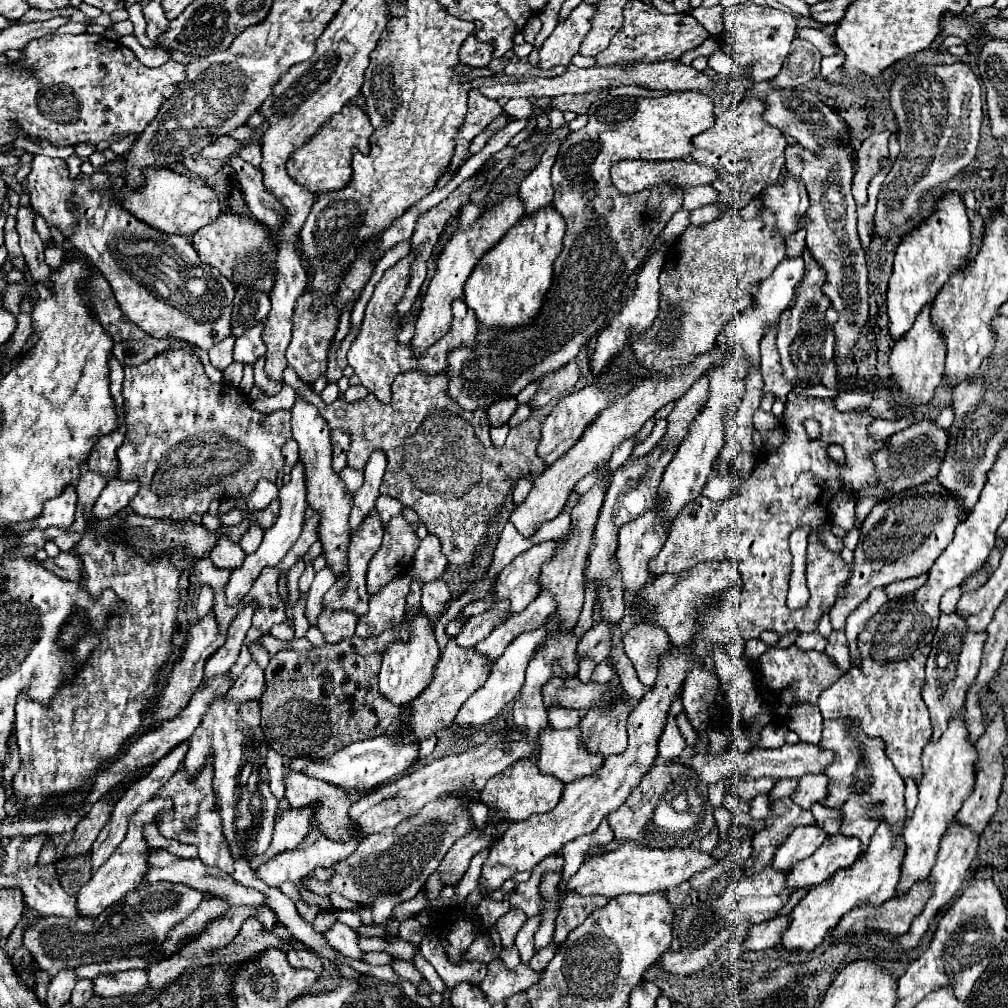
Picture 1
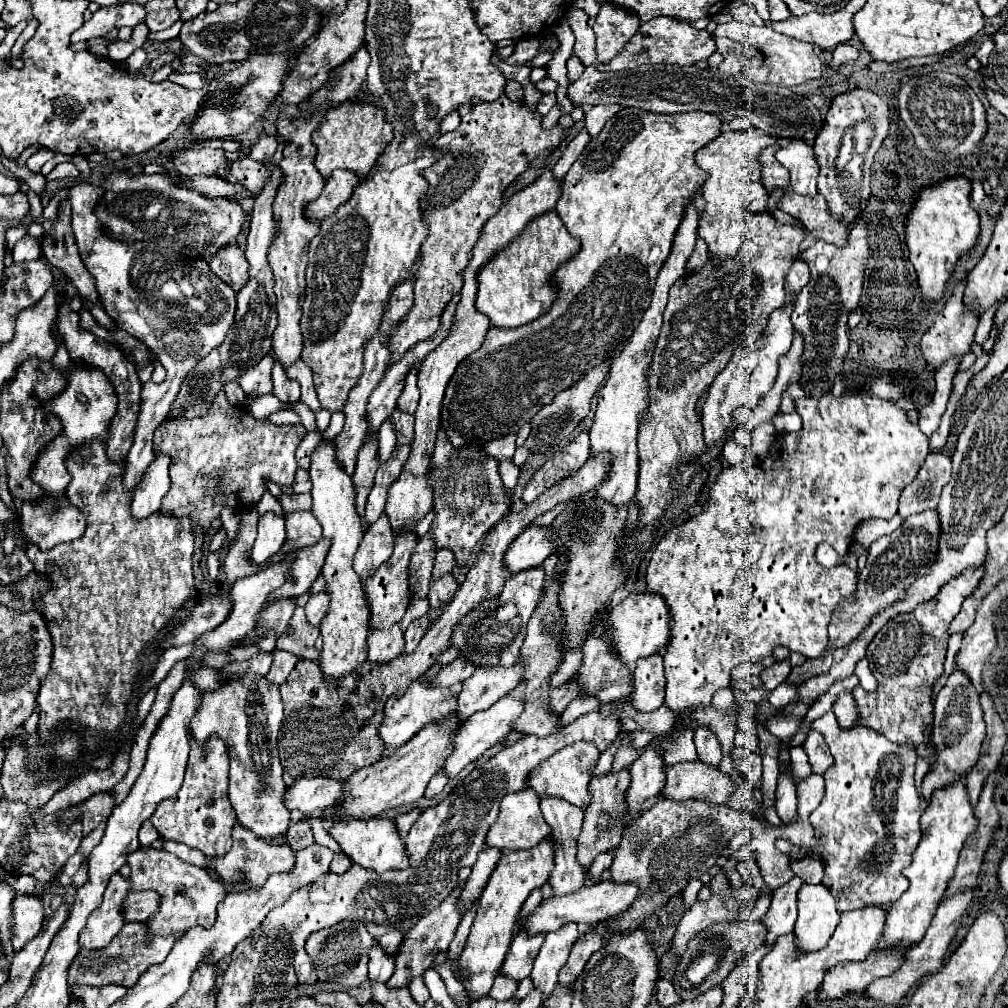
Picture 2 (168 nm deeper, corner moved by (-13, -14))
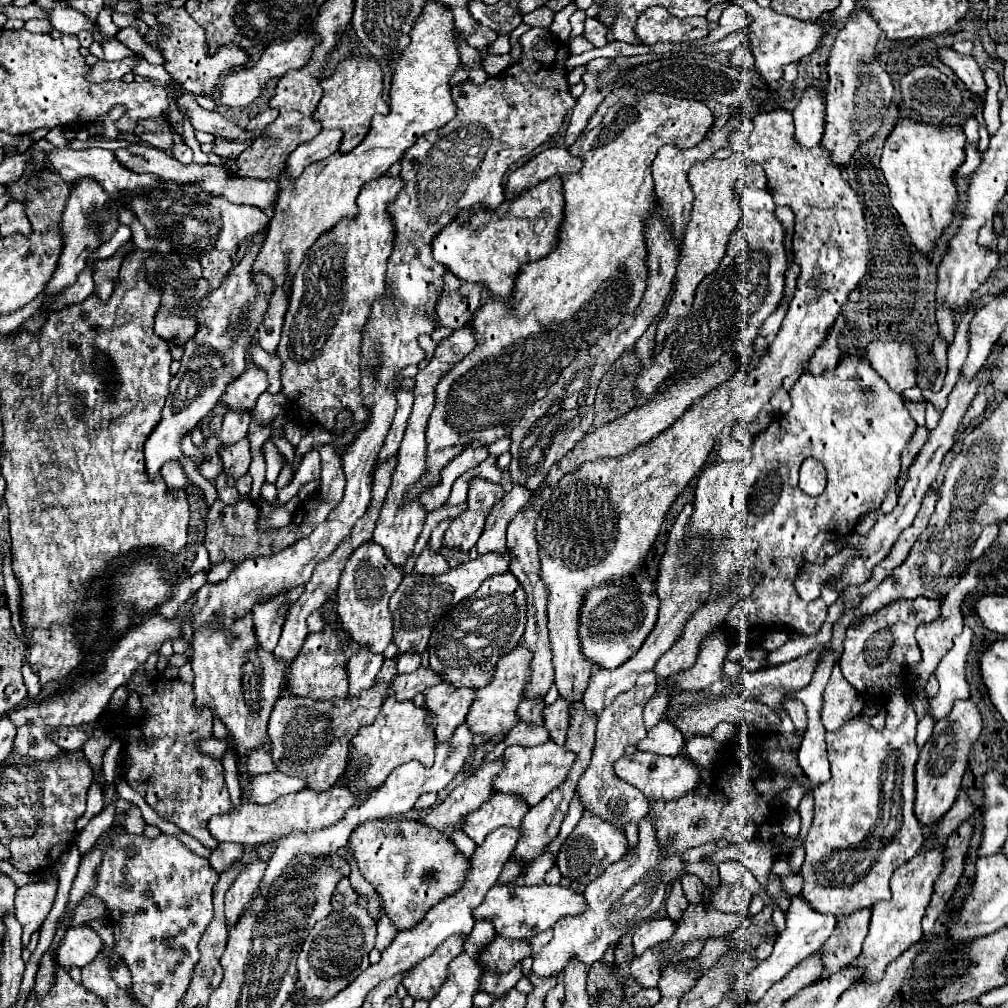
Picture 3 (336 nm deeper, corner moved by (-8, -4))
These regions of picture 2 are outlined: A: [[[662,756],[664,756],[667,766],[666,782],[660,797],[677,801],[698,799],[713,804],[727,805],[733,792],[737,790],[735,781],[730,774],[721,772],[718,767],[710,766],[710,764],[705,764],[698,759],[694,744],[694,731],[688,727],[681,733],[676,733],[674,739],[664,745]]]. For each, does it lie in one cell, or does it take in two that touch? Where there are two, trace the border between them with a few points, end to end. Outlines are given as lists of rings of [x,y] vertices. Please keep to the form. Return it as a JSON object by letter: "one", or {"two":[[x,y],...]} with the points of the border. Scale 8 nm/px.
{"A":{"two":[[697,759],[682,761],[667,765]]}}

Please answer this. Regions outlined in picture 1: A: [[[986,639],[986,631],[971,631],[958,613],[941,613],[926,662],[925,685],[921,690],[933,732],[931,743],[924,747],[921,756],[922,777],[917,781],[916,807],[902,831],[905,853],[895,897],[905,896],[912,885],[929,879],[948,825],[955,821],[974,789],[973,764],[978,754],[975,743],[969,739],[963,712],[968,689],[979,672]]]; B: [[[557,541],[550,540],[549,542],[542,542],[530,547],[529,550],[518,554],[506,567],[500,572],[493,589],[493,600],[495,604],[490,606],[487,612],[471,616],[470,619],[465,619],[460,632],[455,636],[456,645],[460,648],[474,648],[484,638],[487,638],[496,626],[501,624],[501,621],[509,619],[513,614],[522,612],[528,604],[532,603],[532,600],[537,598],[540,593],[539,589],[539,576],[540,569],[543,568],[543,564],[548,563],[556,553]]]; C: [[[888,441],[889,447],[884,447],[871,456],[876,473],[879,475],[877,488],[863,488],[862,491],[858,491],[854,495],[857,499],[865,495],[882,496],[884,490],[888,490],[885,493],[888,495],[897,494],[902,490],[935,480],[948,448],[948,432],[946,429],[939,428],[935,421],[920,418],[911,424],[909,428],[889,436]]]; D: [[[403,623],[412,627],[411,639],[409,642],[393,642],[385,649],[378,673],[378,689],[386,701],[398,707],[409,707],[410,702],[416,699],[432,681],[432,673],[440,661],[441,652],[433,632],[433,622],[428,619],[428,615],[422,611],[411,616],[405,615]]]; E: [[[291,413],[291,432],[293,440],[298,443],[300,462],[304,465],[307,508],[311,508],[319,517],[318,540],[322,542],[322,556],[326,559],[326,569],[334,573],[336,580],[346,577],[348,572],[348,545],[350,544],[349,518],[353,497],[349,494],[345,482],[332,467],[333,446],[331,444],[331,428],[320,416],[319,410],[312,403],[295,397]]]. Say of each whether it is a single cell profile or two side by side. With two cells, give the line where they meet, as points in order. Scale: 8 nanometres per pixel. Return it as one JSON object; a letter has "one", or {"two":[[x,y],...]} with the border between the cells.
{"A":{"two":[[963,713],[958,714],[947,725],[947,728],[940,737],[931,743]]},"B":{"two":[[495,603],[500,600],[505,600],[508,603],[505,618]]},"C":"one","D":"one","E":"one"}

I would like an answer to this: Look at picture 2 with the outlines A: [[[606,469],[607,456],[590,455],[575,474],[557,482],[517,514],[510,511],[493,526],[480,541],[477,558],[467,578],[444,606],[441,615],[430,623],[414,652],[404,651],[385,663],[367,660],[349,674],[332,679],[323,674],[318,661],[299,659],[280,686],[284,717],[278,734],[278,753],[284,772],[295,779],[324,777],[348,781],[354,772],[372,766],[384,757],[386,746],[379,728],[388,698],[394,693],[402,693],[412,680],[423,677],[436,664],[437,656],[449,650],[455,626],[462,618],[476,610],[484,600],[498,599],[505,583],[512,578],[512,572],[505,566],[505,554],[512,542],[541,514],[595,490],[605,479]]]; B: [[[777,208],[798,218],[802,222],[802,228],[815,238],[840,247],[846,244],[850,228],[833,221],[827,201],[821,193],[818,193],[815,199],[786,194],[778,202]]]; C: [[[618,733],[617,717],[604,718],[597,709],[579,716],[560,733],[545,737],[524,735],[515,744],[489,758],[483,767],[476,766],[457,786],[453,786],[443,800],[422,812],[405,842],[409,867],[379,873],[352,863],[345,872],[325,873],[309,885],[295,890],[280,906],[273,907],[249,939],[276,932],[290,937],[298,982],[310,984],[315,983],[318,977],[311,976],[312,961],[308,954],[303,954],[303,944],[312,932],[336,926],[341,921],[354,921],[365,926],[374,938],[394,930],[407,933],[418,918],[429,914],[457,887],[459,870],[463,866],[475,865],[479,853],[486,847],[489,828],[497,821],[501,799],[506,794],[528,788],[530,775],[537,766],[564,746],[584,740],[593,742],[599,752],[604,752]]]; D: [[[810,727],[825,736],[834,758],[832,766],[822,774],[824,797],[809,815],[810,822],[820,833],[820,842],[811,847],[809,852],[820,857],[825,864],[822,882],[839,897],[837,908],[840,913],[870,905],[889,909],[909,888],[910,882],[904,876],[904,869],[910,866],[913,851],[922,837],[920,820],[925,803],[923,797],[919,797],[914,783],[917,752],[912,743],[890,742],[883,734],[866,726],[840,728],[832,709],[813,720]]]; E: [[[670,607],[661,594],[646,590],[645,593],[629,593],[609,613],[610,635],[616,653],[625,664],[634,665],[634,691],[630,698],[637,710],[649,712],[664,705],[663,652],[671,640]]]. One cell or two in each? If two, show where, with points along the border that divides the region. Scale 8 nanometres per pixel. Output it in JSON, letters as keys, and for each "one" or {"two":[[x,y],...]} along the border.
{"A":"one","B":"one","C":"one","D":"one","E":{"two":[[662,652],[640,657],[635,662],[635,665]]}}

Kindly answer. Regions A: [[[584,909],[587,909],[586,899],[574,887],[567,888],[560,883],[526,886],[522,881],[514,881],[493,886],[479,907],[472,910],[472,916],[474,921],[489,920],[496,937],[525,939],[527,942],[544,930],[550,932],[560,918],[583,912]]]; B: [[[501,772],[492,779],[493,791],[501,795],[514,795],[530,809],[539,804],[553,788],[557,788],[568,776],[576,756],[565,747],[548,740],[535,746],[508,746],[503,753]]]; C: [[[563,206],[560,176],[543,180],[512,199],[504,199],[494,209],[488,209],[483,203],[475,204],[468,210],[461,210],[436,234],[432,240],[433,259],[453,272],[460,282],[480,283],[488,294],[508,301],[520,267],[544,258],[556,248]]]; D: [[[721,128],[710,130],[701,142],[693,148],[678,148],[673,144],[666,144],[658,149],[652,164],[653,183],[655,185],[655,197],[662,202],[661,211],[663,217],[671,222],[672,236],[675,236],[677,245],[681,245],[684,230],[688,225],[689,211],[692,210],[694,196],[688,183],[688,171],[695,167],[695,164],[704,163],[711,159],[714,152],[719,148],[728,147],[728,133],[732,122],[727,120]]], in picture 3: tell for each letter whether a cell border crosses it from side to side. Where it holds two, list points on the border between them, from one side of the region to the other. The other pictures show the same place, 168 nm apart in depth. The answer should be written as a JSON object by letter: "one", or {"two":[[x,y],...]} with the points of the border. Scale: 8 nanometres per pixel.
{"A":"one","B":"one","C":"one","D":"one"}

